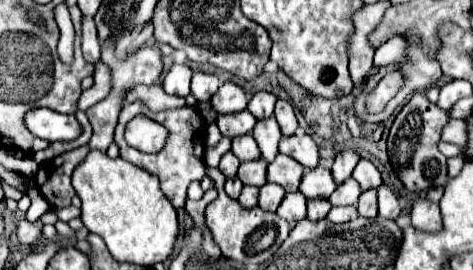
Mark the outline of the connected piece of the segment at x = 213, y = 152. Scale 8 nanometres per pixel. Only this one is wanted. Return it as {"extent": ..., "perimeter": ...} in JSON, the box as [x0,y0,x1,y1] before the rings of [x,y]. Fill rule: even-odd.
{"extent":[204,137,230,167],"perimeter":[[[222,137],[218,145],[206,149],[206,153],[204,153],[204,161],[206,161],[206,165],[208,165],[208,167],[218,167],[220,157],[222,157],[226,151],[230,151],[230,139],[228,139],[228,137]]]}

